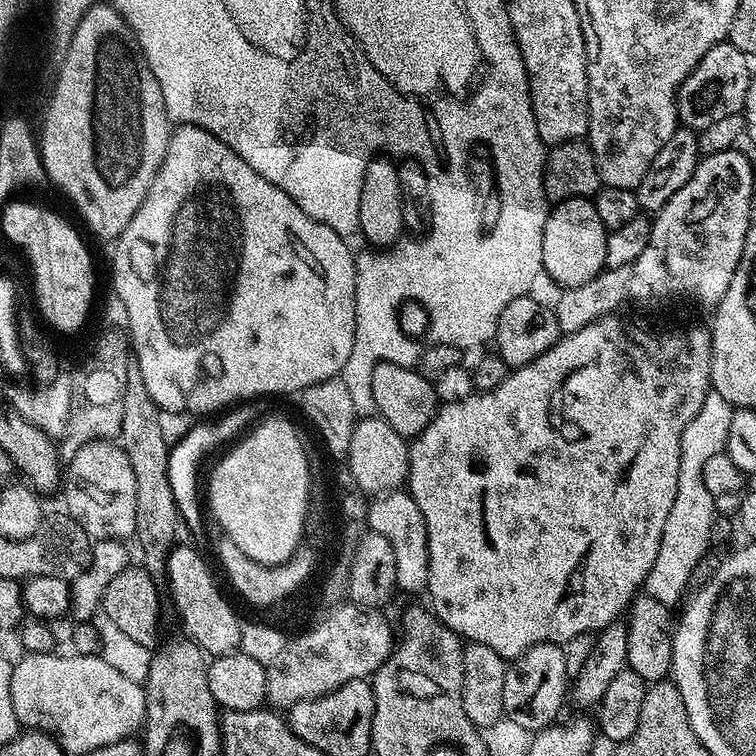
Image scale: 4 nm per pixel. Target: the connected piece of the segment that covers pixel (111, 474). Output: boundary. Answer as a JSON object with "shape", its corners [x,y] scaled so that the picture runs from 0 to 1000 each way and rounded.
{"shape":[[[126,582],[98,606],[87,610],[87,623],[82,630],[82,652],[89,681],[123,716],[168,716],[179,710],[179,632],[176,618],[157,586],[146,582]]]}

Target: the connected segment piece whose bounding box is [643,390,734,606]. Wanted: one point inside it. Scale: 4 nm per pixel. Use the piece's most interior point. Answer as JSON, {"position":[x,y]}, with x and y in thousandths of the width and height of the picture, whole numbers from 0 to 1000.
{"position":[906,713]}

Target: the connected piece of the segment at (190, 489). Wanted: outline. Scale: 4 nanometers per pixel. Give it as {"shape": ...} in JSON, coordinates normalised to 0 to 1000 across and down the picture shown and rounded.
{"shape":[[[332,529],[295,546],[286,558],[267,558],[254,565],[233,587],[226,589],[222,608],[222,632],[228,643],[228,653],[234,667],[237,687],[247,696],[250,704],[259,712],[270,706],[270,693],[267,690],[267,664],[262,661],[262,619],[270,603],[283,593],[294,589],[299,582],[306,583],[328,558],[335,560],[344,549],[351,534],[344,529]]]}

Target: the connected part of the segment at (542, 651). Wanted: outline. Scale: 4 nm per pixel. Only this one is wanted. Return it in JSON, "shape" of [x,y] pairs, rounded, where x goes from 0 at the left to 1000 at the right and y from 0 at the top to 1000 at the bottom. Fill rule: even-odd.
{"shape":[[[738,852],[701,854],[689,868],[672,878],[669,907],[664,907],[667,946],[693,960],[701,970],[710,970],[737,951],[746,921],[754,915],[754,896],[749,886],[746,858]]]}

